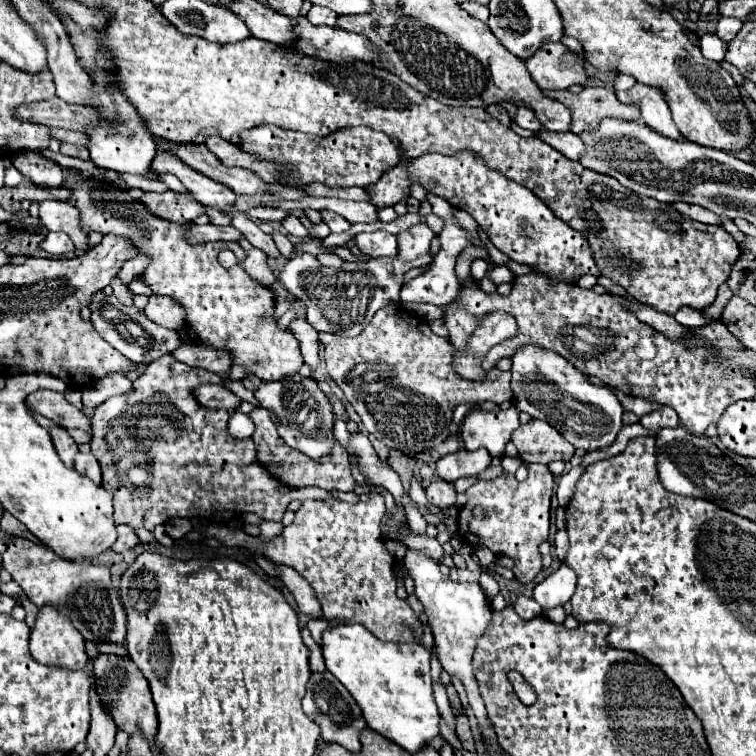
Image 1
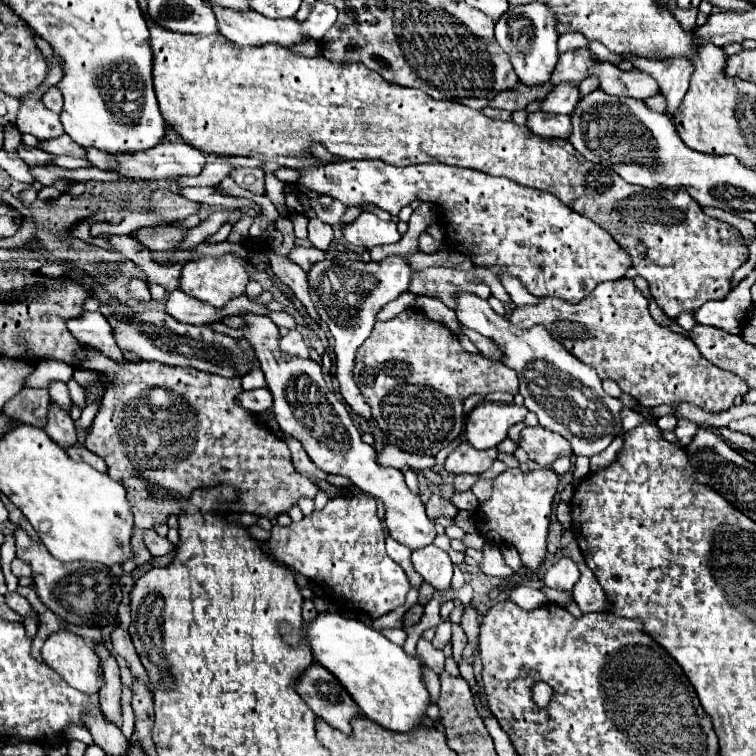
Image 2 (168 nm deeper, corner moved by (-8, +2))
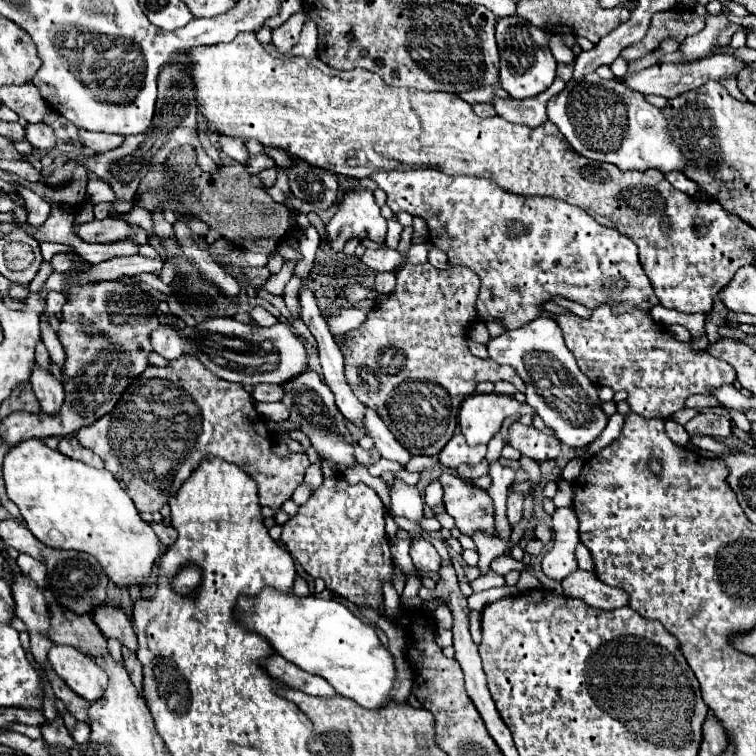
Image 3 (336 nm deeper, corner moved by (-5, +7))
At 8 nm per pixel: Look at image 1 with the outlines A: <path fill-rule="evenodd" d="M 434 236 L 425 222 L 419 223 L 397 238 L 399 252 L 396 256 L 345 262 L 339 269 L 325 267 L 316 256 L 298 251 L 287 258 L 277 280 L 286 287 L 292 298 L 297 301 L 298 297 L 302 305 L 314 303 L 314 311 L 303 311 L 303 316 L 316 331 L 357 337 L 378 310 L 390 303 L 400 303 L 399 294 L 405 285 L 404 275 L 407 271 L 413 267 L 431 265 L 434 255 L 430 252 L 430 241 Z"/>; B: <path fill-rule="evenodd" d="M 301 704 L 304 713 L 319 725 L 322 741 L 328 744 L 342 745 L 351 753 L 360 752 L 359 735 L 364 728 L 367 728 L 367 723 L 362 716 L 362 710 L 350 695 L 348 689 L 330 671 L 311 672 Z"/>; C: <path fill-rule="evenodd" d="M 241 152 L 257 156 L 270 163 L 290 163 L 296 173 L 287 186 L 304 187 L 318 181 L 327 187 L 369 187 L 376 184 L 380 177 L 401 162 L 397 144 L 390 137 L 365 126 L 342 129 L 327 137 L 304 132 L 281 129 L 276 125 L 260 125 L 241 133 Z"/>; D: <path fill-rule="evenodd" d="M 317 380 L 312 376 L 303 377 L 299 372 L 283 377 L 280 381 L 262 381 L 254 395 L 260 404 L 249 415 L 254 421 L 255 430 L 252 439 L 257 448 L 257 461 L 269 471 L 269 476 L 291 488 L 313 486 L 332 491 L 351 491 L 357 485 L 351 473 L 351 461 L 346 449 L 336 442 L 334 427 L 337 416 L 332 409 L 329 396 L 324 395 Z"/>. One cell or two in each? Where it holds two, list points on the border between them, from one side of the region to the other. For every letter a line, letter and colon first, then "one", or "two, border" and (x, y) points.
A: one
B: one
C: one
D: two, border (260, 407), (269, 412), (275, 430), (290, 446), (314, 460), (329, 456), (335, 441)

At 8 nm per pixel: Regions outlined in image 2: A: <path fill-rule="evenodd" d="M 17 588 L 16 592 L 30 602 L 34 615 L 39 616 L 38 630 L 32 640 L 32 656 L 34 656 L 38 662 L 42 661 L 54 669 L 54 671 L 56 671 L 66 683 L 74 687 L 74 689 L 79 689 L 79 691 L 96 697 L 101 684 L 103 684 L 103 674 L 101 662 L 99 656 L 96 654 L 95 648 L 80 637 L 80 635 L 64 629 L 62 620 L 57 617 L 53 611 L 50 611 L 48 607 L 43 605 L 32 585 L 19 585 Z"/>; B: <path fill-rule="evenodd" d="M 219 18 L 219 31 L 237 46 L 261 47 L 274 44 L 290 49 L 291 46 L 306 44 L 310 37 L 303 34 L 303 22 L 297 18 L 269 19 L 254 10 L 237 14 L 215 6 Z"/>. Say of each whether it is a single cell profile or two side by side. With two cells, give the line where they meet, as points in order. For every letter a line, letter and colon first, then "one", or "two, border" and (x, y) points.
A: two, border (62, 628), (52, 632), (44, 640), (40, 650), (42, 660)
B: one

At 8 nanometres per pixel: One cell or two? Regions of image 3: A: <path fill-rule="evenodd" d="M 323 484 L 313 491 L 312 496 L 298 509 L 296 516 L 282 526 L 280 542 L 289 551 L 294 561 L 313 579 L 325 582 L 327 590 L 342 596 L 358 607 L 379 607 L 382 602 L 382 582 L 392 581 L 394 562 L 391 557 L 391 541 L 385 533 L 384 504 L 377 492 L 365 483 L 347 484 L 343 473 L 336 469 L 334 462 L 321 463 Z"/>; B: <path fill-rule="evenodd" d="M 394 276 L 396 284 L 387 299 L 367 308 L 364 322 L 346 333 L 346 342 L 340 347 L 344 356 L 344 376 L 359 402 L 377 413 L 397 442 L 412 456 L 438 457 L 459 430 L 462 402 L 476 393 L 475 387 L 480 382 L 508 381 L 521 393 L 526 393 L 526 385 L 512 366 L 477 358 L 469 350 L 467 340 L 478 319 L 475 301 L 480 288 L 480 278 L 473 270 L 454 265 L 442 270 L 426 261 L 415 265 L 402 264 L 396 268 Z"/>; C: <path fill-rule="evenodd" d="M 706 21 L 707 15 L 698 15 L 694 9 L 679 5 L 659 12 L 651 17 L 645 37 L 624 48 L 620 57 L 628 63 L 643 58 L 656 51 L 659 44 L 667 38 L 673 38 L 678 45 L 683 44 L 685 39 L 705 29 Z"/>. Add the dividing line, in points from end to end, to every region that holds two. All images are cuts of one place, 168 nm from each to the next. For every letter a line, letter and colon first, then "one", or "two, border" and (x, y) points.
A: one
B: one
C: one

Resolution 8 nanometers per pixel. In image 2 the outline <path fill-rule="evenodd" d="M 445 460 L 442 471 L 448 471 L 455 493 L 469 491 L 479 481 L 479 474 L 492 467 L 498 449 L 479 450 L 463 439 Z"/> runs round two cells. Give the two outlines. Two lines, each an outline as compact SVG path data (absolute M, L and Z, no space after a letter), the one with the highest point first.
M463 439L445 460L442 471L448 471L453 477L460 474L482 474L492 467L498 458L498 449L479 450Z
M460 474L451 477L451 484L455 493L464 493L469 491L474 484L479 481L479 474Z

